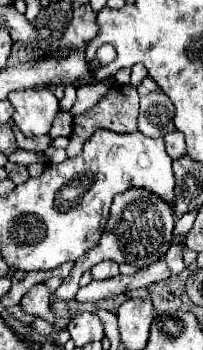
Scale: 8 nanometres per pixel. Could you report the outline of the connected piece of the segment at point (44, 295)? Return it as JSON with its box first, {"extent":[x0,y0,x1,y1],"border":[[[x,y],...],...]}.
{"extent":[21,285,55,323],"border":[[[33,285],[21,299],[21,307],[25,313],[33,315],[33,317],[41,317],[49,323],[53,323],[55,315],[51,313],[51,307],[49,307],[49,289],[45,285]]]}

